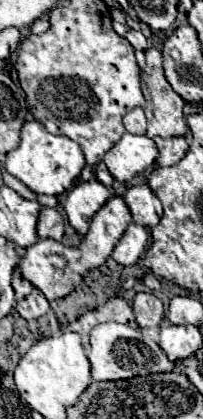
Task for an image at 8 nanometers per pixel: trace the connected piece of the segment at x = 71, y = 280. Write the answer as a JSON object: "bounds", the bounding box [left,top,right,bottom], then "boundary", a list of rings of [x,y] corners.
{"bounds":[20,196,132,302],"boundary":[[[112,196],[96,212],[96,216],[90,222],[88,234],[82,238],[82,242],[78,246],[64,246],[62,242],[56,242],[52,238],[44,238],[44,240],[38,240],[36,244],[32,244],[30,248],[26,248],[24,258],[20,262],[22,276],[28,282],[32,282],[38,290],[42,290],[42,294],[50,302],[68,296],[70,292],[74,292],[82,284],[86,272],[102,266],[110,258],[114,246],[118,244],[120,236],[124,234],[124,230],[130,222],[132,222],[132,216],[130,216],[124,200],[118,196]]]}

